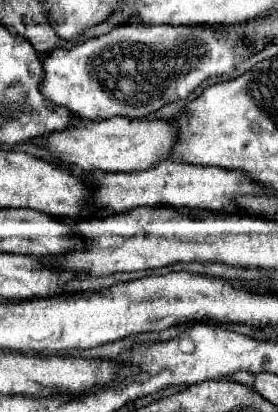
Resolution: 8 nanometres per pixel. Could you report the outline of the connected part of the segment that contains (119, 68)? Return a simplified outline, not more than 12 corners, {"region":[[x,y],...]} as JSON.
{"region":[[123,24],[43,58],[77,118],[145,118],[257,48],[227,26]]}

